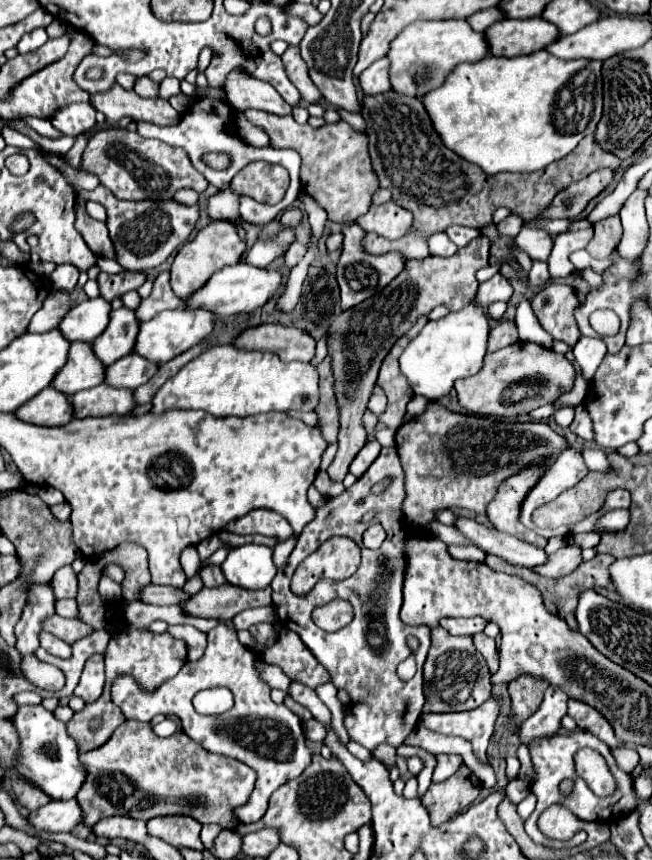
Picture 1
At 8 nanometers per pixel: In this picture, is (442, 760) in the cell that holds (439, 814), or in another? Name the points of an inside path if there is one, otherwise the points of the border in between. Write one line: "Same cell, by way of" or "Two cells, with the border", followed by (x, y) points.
Two cells, with the border (432, 783), (442, 783), (443, 781), (445, 781), (445, 779), (452, 777), (459, 770), (459, 767), (463, 763)

